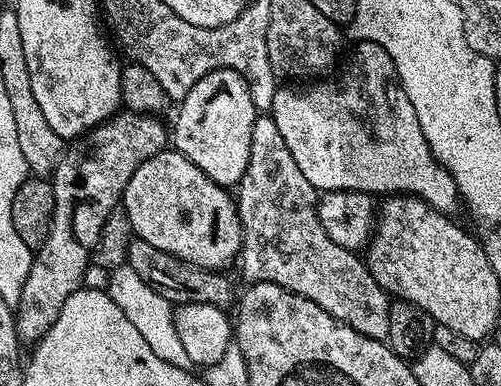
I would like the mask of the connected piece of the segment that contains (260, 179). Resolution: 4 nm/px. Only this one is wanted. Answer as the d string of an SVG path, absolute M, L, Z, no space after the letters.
M259 114L252 126L252 150L248 154L248 170L244 170L242 180L236 186L236 203L238 217L242 227L242 250L240 265L250 284L272 282L276 286L284 286L284 290L298 292L304 298L316 302L332 318L348 325L352 330L364 334L373 340L386 340L390 329L388 314L392 303L391 297L367 272L361 255L348 251L344 246L336 246L332 238L328 238L324 226L320 226L318 217L319 193L304 178L300 166L292 159L292 153L280 135L276 122L268 114Z

